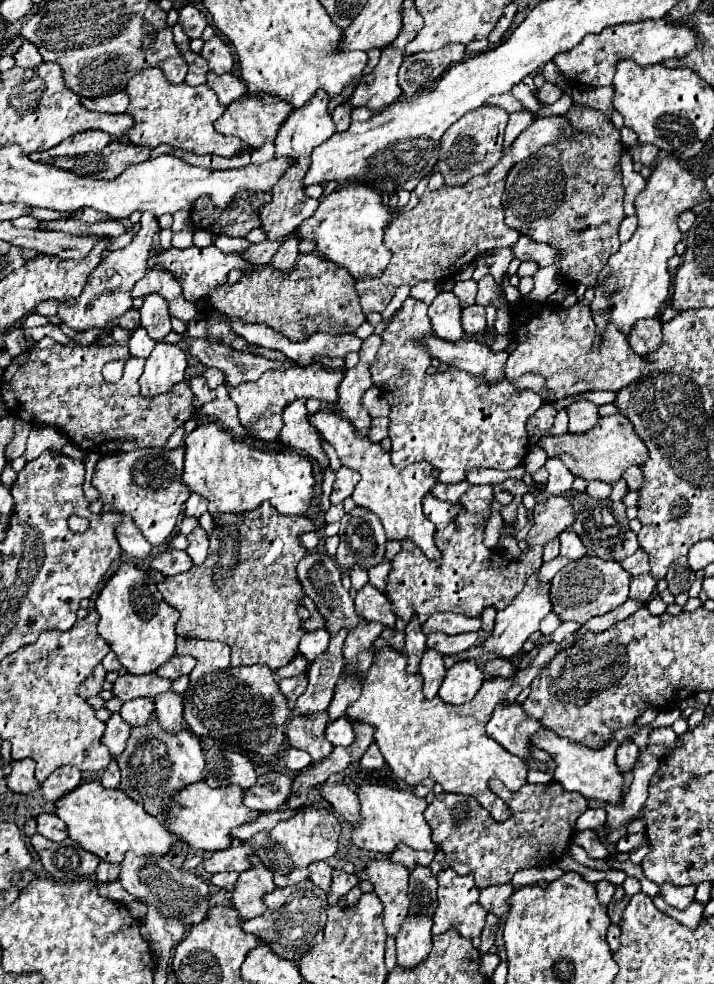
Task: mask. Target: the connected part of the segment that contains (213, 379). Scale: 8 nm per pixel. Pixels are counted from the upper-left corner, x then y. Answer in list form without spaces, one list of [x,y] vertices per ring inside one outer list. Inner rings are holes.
[[[205,369],[201,377],[207,381],[209,389],[215,389],[215,387],[221,385],[223,379],[225,379],[225,377],[223,377],[223,371],[219,371],[219,369]]]

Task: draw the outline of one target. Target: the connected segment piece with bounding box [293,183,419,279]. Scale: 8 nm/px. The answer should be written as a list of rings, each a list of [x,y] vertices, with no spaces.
[[[347,183],[345,187],[329,193],[321,201],[317,211],[309,219],[305,219],[293,233],[301,241],[305,239],[313,241],[317,245],[317,251],[325,259],[345,267],[355,279],[367,277],[367,275],[377,277],[391,259],[391,253],[389,249],[385,249],[385,243],[383,243],[383,229],[387,221],[391,217],[397,217],[399,213],[413,209],[418,202],[419,197],[412,191],[410,202],[401,211],[393,211],[391,207],[383,205],[381,197],[373,189],[361,183]]]

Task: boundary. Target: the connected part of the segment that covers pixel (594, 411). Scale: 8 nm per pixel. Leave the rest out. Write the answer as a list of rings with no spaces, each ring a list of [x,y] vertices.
[[[575,401],[567,405],[569,413],[569,433],[585,433],[597,425],[599,407],[591,401]]]

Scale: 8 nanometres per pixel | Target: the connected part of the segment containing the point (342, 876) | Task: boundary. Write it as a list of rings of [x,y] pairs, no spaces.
[[[335,871],[335,873],[333,873],[333,885],[331,885],[329,897],[331,897],[331,899],[339,899],[339,897],[347,895],[357,883],[359,883],[357,875],[347,875],[347,873],[343,873],[343,871]]]

